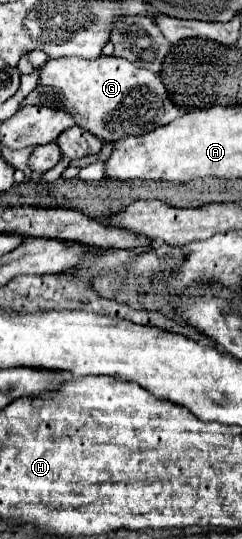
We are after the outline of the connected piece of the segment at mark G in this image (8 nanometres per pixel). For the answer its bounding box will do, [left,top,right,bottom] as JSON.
[20,56,188,142]

